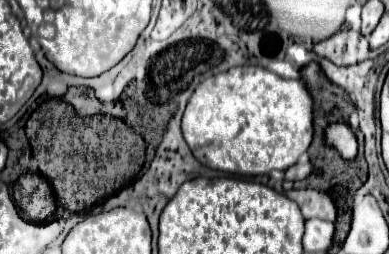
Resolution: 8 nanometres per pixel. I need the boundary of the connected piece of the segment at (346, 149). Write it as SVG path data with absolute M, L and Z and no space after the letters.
M336 121L326 125L324 143L332 147L342 159L352 161L358 155L358 139L348 121Z

